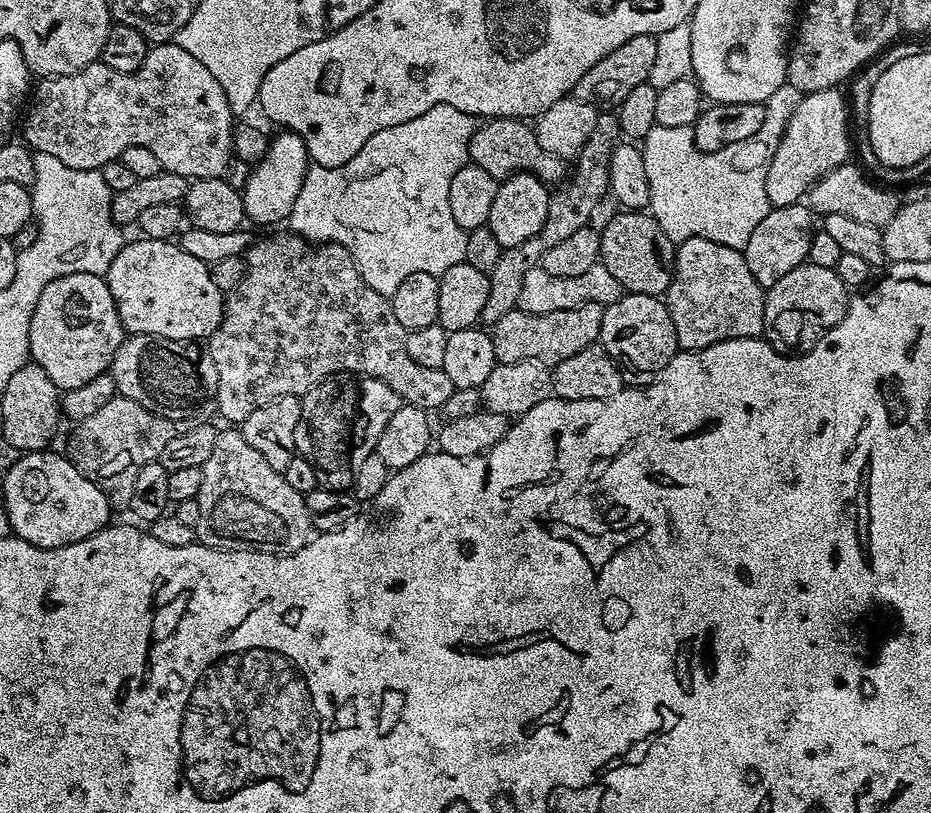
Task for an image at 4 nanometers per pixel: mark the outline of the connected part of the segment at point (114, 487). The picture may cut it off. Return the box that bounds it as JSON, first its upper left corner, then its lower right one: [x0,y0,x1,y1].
[66,394,178,510]

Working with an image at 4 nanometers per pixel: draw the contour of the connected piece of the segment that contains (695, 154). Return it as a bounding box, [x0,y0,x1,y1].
[642,82,801,249]

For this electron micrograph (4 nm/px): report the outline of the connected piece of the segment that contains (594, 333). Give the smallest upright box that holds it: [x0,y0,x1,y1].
[490,304,604,366]

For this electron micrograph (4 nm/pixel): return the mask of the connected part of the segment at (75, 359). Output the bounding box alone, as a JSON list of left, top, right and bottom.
[28,274,125,390]

